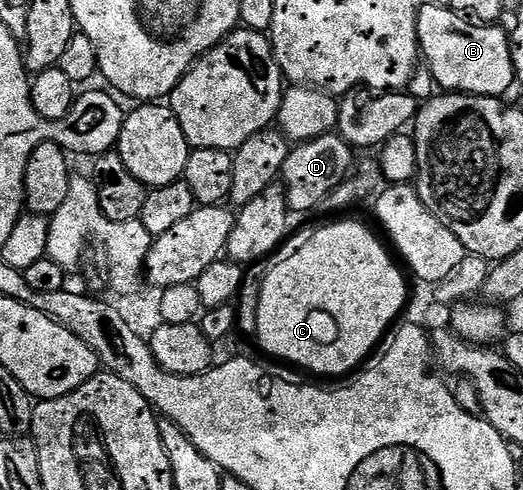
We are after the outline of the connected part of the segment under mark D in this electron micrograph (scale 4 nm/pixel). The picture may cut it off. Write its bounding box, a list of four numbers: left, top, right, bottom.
[281,131,356,213]

